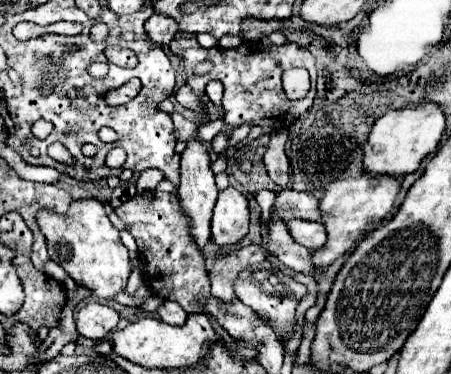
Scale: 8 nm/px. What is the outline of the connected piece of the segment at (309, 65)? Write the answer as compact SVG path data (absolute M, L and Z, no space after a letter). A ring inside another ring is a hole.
M176 37L170 43L170 51L178 55L184 61L186 73L194 75L192 69L200 61L212 61L212 79L218 79L224 85L224 97L222 97L222 107L224 107L224 123L228 125L228 137L232 137L232 131L240 125L260 125L262 135L270 135L280 129L288 129L300 115L304 115L314 101L316 95L316 61L314 55L296 45L296 43L284 43L284 45L264 45L262 41L244 41L242 45L234 49L224 49L220 45L212 49L204 49L198 45L196 37ZM286 67L306 67L310 73L312 89L304 99L292 101L286 97L282 89L282 73Z

